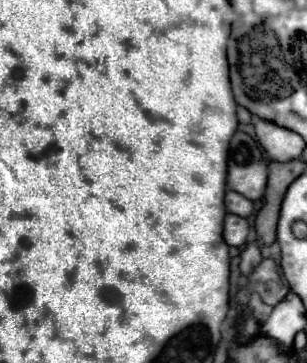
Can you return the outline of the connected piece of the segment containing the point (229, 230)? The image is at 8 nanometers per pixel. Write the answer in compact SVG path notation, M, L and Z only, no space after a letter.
M229 213L229 215L225 217L223 237L225 237L225 243L227 243L227 245L235 245L235 247L245 245L247 233L249 233L249 223L247 223L247 219L243 219L243 217L239 217L239 215L233 215L233 213Z

